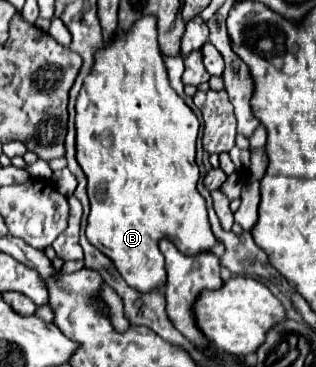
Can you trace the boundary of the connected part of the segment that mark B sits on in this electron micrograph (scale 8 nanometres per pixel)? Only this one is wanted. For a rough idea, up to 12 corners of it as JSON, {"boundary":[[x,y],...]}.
{"boundary":[[154,16],[76,100],[86,238],[198,348],[220,260]]}

